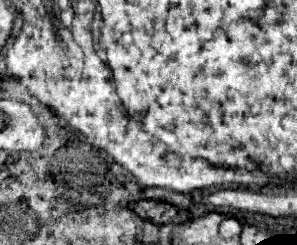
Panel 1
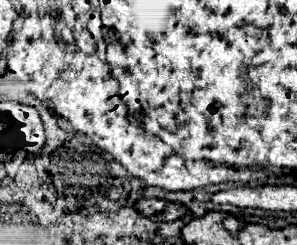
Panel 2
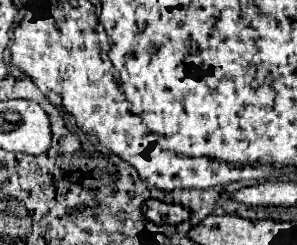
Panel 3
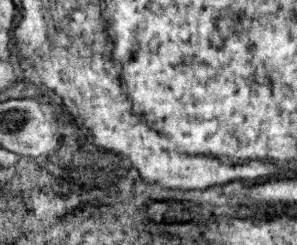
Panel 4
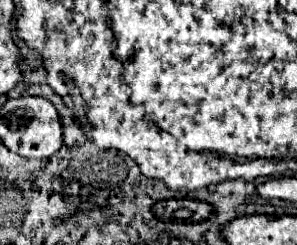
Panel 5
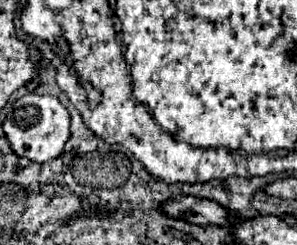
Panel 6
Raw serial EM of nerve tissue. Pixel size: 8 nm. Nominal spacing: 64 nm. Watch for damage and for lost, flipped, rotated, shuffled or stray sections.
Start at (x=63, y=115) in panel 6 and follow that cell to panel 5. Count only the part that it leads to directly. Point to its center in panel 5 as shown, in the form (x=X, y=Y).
(x=31, y=127)

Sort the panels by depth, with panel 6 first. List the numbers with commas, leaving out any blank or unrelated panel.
6, 5, 4, 3, 2, 1

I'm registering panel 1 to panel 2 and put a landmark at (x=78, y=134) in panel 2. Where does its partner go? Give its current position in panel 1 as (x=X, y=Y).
(x=80, y=134)

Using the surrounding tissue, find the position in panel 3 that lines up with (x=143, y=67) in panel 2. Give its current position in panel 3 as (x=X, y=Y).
(x=144, y=68)

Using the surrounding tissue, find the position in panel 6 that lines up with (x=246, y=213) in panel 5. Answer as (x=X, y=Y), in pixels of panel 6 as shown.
(x=246, y=214)

